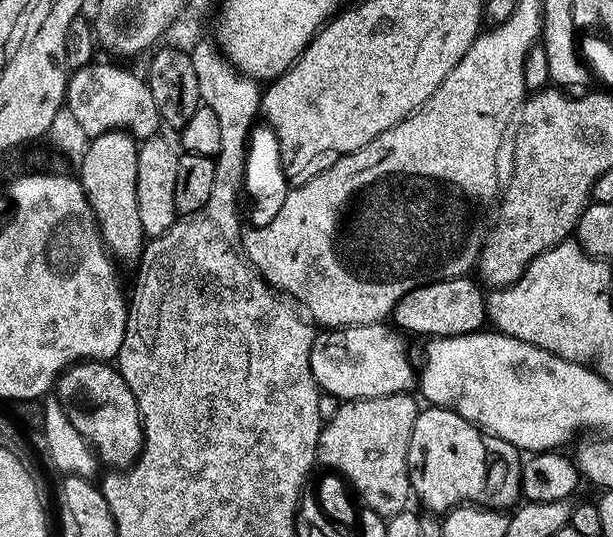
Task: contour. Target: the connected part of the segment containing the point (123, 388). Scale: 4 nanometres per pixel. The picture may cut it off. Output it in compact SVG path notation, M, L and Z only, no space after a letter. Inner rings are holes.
M85 360L69 366L59 378L54 387L55 397L59 398L64 409L70 416L70 424L78 428L78 432L88 441L89 446L96 452L97 459L104 462L112 470L127 470L136 462L140 449L144 447L144 425L138 412L138 400L134 400L134 392L126 384L115 365L108 362Z

